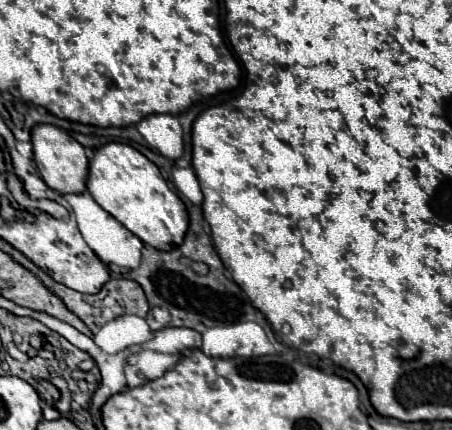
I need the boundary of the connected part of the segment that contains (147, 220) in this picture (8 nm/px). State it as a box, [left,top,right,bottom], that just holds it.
[86,142,188,250]

